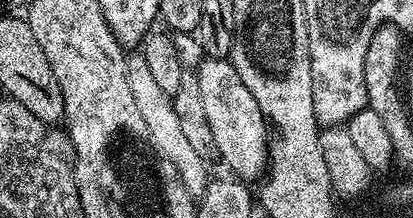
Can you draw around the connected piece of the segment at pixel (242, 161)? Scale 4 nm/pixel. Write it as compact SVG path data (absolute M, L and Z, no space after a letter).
M205 57L196 68L199 92L213 133L217 157L246 182L257 181L267 169L268 129L258 102L243 84L241 76L229 59Z

